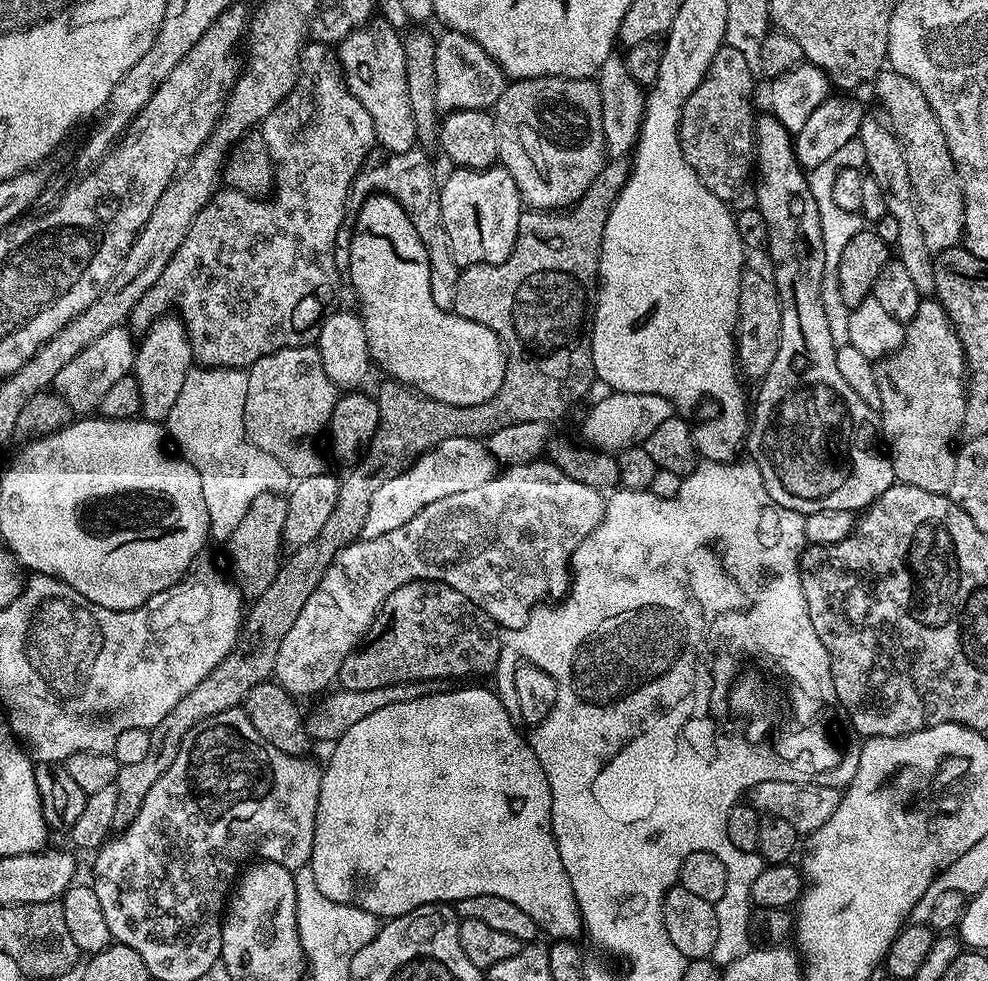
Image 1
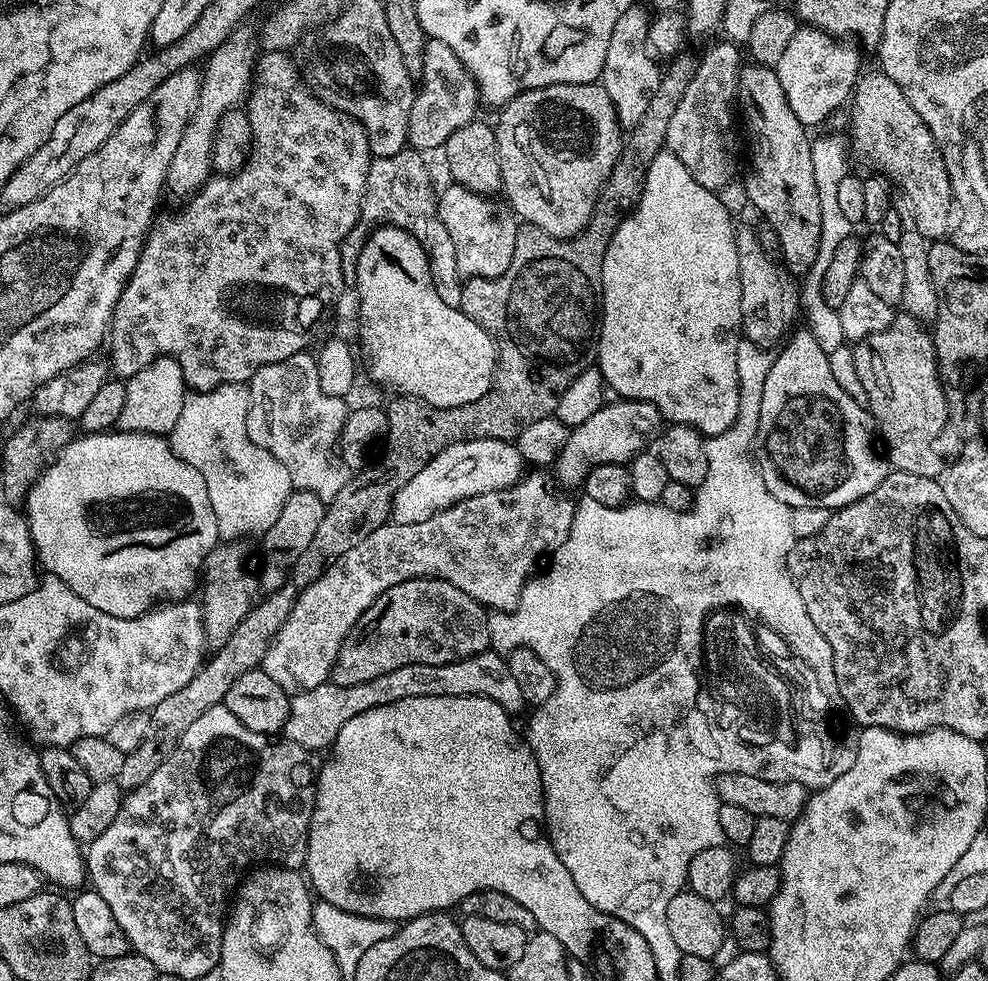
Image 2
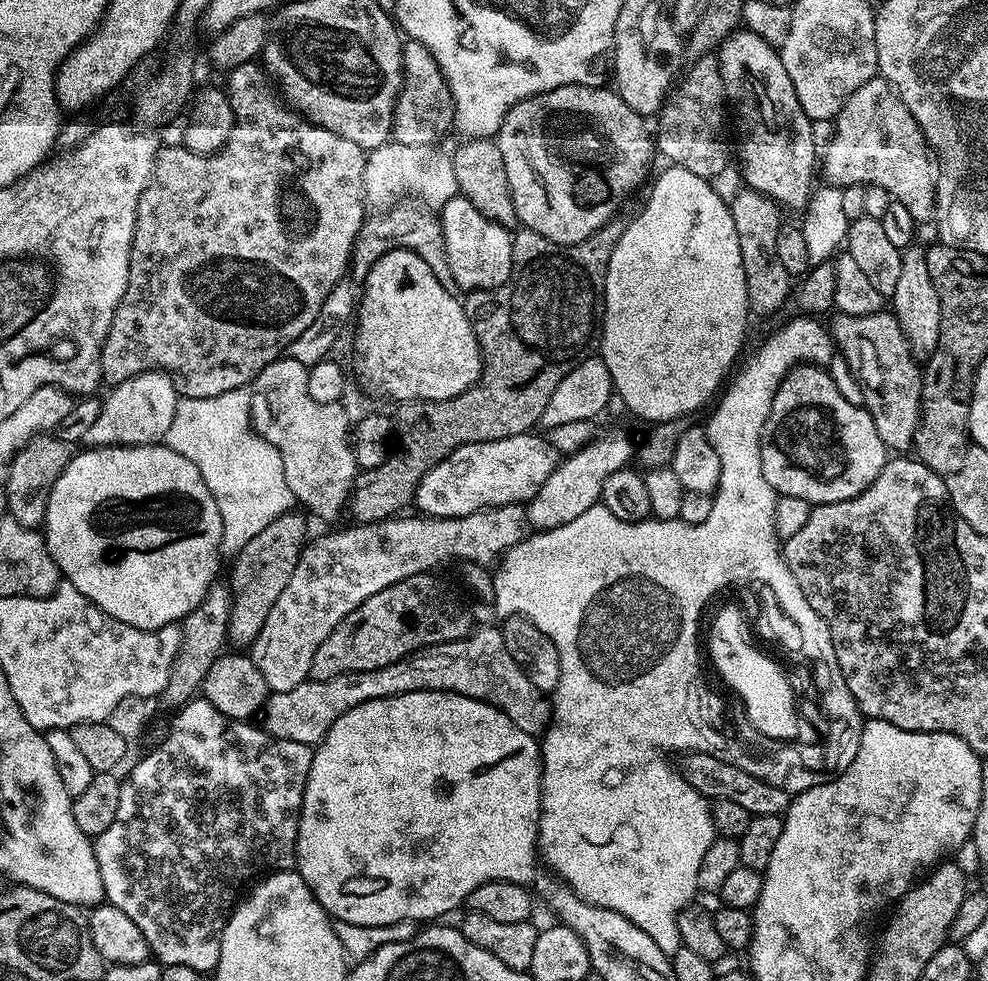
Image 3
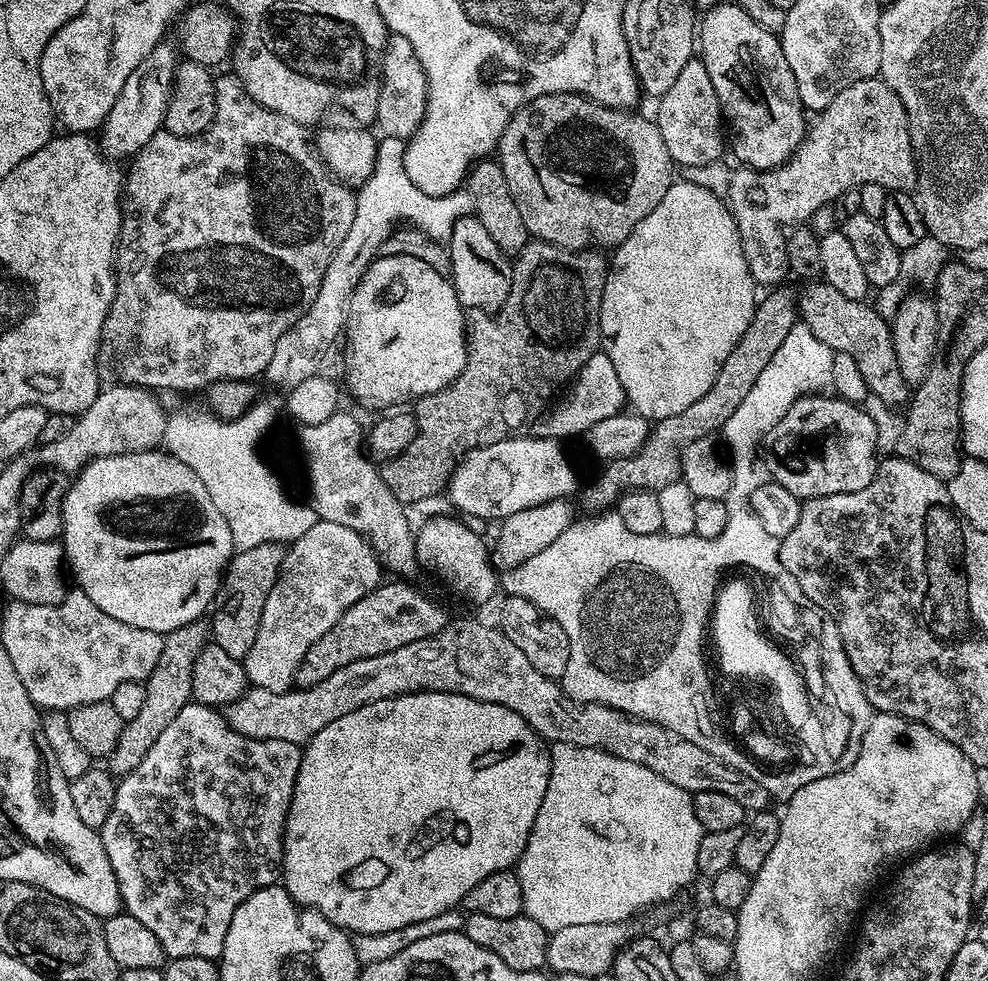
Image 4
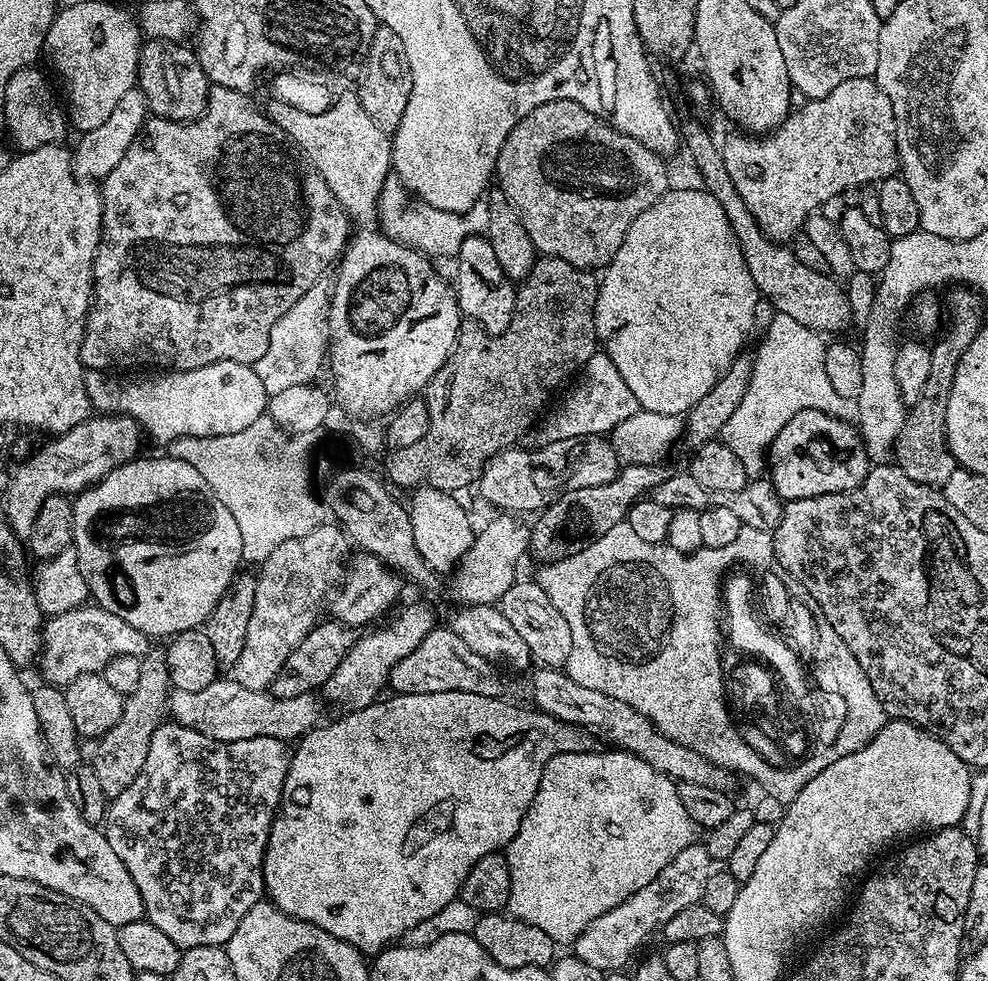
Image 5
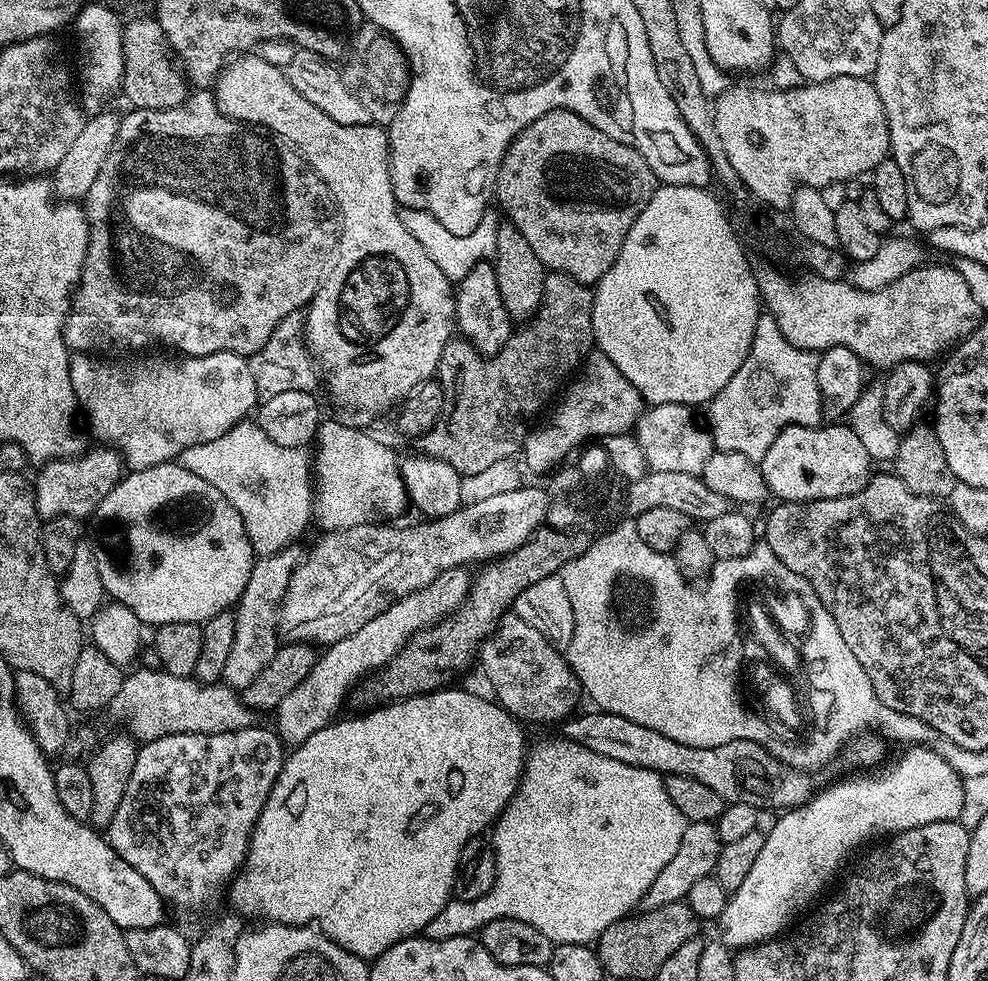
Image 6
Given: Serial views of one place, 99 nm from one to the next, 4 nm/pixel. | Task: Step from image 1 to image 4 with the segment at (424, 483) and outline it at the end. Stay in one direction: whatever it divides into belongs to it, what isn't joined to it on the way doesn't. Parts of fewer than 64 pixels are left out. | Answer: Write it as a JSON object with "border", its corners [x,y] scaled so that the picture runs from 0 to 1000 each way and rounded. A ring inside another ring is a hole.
{"border":[[[523,442],[515,449],[479,457],[457,480],[451,506],[457,509],[463,523],[471,522],[466,524],[499,532],[511,530],[516,524],[524,524],[524,520],[576,507],[587,485],[583,482],[578,463],[571,456],[565,449]]]}

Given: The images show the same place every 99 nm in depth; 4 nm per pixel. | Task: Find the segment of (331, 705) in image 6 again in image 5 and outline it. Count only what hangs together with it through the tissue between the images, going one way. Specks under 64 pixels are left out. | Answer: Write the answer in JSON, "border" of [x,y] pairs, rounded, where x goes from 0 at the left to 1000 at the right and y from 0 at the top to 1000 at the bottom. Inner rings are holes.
{"border":[[[506,524],[503,527],[503,530],[496,531],[487,542],[485,539],[479,545],[476,561],[468,564],[464,578],[456,584],[457,608],[466,612],[462,614],[467,617],[501,617],[524,590],[522,578],[534,563],[535,535],[525,534],[522,531],[525,529],[518,524]],[[411,617],[394,636],[370,645],[365,652],[363,649],[357,655],[342,683],[338,683],[336,690],[329,695],[326,702],[326,709],[329,709],[327,713],[332,713],[336,718],[344,714],[345,723],[348,724],[359,724],[380,718],[388,706],[385,704],[394,696],[398,679],[407,675],[407,671],[411,671],[411,667],[415,667],[415,663],[419,663],[419,659],[423,659],[423,654],[427,654],[427,650],[431,650],[431,646],[435,646],[442,636],[440,626],[431,617]]]}

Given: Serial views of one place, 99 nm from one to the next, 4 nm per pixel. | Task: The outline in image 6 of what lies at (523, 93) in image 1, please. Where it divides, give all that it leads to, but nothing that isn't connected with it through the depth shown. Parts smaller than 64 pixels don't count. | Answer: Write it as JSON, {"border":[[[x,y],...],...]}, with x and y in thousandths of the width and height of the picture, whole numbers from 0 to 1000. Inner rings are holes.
{"border":[[[566,110],[549,116],[549,120],[536,124],[536,128],[532,128],[532,133],[528,133],[522,138],[520,145],[514,150],[513,157],[508,161],[508,169],[504,173],[504,181],[502,182],[500,204],[501,207],[506,207],[504,209],[505,215],[512,221],[513,227],[524,230],[524,234],[528,234],[532,247],[536,247],[540,259],[545,259],[552,274],[577,279],[577,283],[585,283],[585,287],[602,292],[613,279],[613,275],[617,275],[617,271],[621,271],[621,263],[626,263],[626,255],[630,255],[630,247],[634,247],[634,239],[638,239],[638,230],[642,230],[646,218],[650,218],[654,206],[658,206],[665,191],[666,185],[662,173],[658,173],[658,169],[654,169],[654,161],[650,161],[650,157],[646,157],[646,153],[609,137],[609,133],[597,128],[597,124],[593,124],[593,120],[572,110]]]}

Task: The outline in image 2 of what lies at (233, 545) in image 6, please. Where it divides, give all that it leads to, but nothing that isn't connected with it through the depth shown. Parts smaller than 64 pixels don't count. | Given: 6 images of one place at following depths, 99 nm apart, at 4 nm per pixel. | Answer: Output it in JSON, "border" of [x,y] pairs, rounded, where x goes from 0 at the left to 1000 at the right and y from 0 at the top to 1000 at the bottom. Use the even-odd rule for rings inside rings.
{"border":[[[114,438],[78,443],[36,488],[34,495],[28,502],[27,518],[26,531],[32,555],[36,558],[39,578],[48,586],[67,593],[67,597],[71,597],[71,601],[75,601],[75,606],[79,606],[83,614],[91,614],[91,618],[103,622],[103,626],[115,626],[115,630],[136,630],[163,614],[181,614],[187,611],[193,604],[190,602],[197,595],[199,598],[200,588],[206,578],[206,570],[223,550],[221,532],[217,528],[217,516],[213,516],[213,504],[209,504],[209,491],[204,491],[204,483],[200,483],[196,475],[181,469],[176,463],[173,452],[167,445],[147,440]]]}

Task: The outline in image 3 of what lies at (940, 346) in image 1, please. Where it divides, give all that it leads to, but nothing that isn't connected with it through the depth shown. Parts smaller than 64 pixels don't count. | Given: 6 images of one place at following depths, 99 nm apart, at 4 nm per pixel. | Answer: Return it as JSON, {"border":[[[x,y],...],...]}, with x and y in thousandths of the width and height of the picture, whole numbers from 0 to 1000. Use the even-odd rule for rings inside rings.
{"border":[[[901,316],[871,322],[846,320],[842,324],[840,339],[845,358],[856,365],[860,377],[870,386],[874,396],[873,415],[885,426],[889,446],[904,462],[918,462],[924,456],[931,433],[935,385],[927,362],[917,349],[917,340],[909,332],[909,324]]]}

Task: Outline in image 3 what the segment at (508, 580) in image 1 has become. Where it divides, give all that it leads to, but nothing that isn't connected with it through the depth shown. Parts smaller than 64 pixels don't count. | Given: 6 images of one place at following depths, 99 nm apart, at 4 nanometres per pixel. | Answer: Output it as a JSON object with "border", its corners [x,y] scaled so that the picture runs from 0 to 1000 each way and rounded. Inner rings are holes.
{"border":[[[524,514],[489,518],[486,522],[471,526],[430,528],[425,524],[420,525],[413,527],[413,524],[409,524],[404,528],[383,530],[379,534],[348,538],[345,542],[336,542],[321,550],[319,547],[309,558],[308,564],[302,569],[302,577],[298,577],[298,585],[294,585],[294,593],[289,593],[289,601],[285,601],[281,614],[277,614],[277,619],[269,629],[269,638],[265,638],[265,646],[261,646],[253,662],[257,679],[265,683],[265,691],[269,691],[275,705],[298,703],[298,699],[309,696],[313,692],[322,659],[326,659],[336,643],[359,620],[366,618],[370,610],[383,606],[383,601],[391,601],[391,597],[399,597],[399,593],[407,593],[428,583],[445,581],[441,579],[455,574],[457,570],[487,577],[501,576],[514,559],[525,555],[532,546],[532,522]]]}

